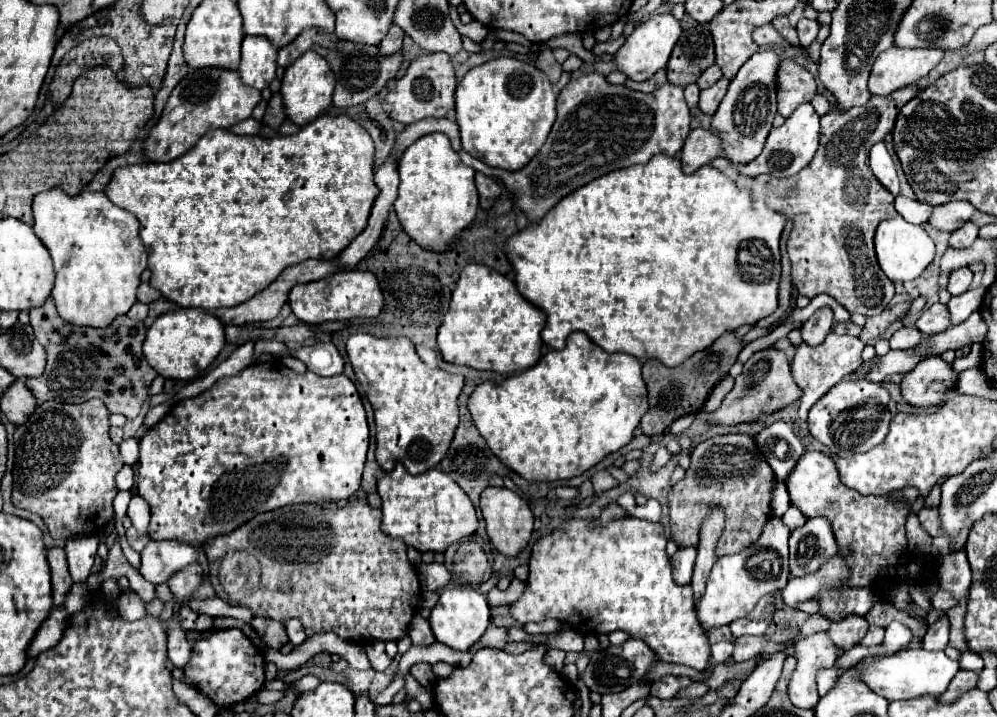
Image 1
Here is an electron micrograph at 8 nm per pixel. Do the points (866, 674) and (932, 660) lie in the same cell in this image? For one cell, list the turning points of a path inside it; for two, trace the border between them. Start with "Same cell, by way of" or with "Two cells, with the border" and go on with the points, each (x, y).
Same cell, by way of (899, 676)

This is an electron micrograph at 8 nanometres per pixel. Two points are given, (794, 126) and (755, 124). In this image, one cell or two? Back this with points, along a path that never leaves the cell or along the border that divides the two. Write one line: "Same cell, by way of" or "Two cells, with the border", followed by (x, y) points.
Two cells, with the border (734, 168), (736, 166), (748, 165), (759, 157), (763, 152), (772, 127)

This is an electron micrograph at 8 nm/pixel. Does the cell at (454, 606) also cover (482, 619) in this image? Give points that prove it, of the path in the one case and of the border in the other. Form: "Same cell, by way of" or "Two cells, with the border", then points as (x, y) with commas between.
Same cell, by way of (468, 617)

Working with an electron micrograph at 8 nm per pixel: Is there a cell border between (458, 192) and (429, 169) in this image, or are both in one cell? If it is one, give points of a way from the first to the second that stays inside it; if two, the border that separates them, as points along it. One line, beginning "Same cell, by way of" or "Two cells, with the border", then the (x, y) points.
Same cell, by way of (447, 181)

